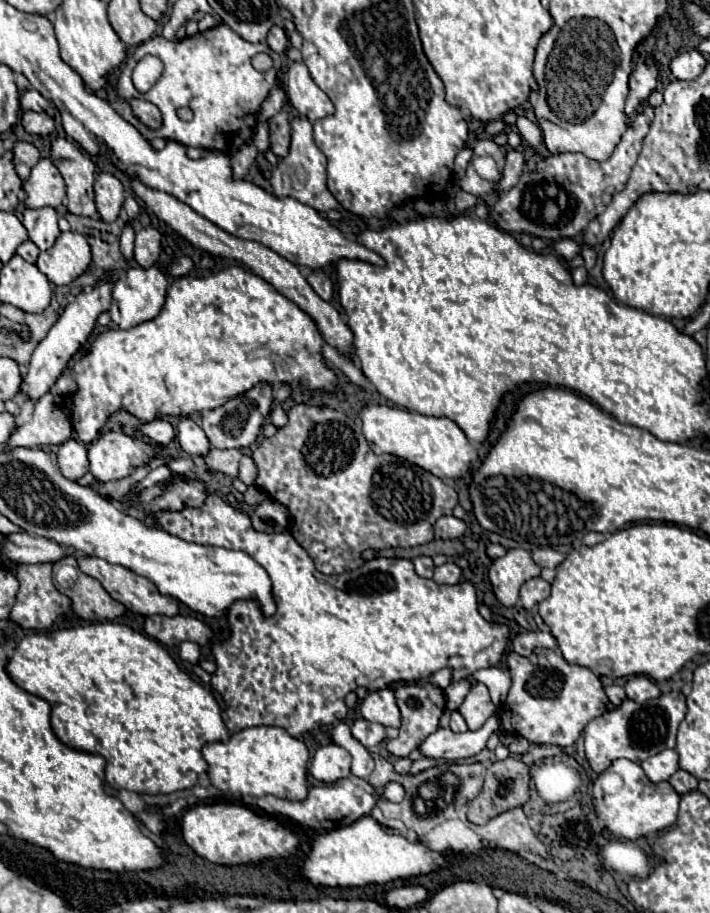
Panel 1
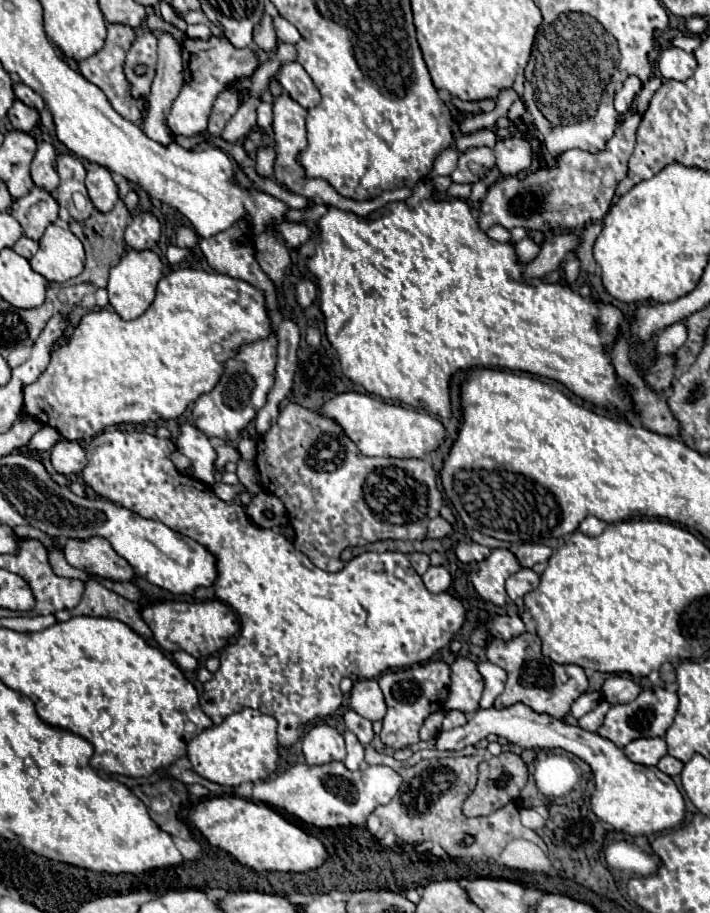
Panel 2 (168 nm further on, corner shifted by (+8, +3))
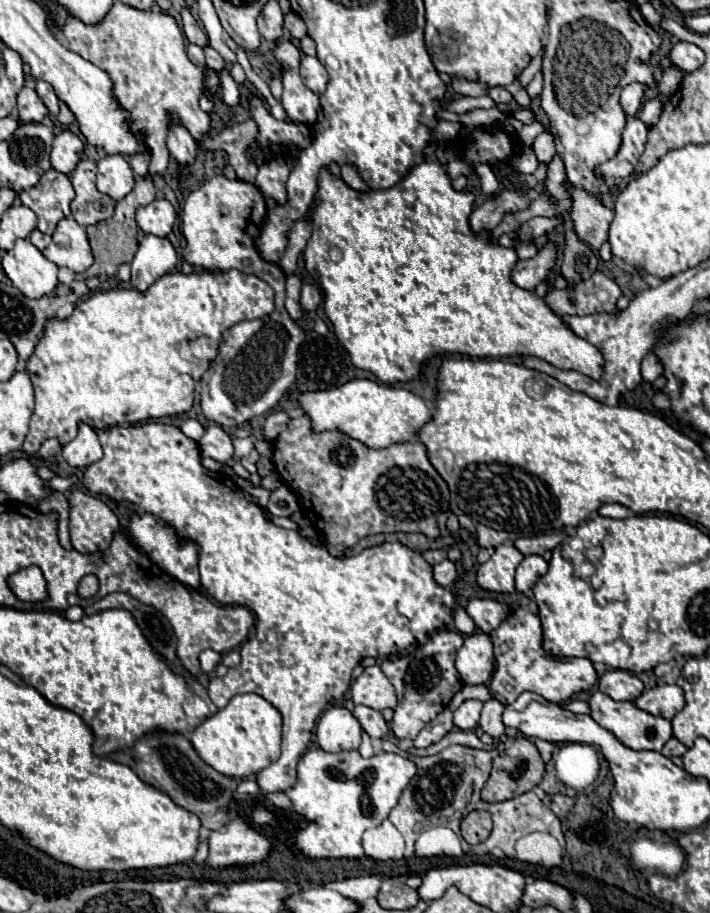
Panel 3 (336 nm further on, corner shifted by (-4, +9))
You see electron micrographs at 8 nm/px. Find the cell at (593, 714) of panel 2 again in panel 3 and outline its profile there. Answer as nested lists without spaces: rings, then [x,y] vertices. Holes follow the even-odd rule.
[[[604,692],[592,694],[592,698],[588,702],[592,706],[592,718],[602,728],[610,730],[624,746],[628,746],[632,750],[656,750],[656,752],[660,752],[662,746],[672,738],[672,726],[668,720],[664,720],[660,716],[650,716],[648,712],[634,708],[634,704],[630,704],[630,702],[614,702]]]

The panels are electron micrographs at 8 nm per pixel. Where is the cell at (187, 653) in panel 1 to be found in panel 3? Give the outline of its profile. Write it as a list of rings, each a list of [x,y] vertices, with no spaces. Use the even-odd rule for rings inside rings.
[[[204,650],[200,654],[200,668],[202,668],[202,672],[212,672],[218,662],[220,662],[220,654],[214,652],[214,650]]]

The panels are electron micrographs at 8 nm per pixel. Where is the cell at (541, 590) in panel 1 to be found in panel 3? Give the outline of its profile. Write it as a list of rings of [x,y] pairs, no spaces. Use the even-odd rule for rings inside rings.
[[[526,556],[516,568],[516,590],[528,592],[546,572],[548,564],[542,556]]]

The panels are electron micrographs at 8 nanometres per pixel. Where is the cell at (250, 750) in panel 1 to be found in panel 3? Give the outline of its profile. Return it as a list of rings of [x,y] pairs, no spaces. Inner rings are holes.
[[[258,694],[234,696],[226,708],[206,718],[190,736],[198,756],[224,776],[248,778],[270,766],[280,756],[282,716]]]

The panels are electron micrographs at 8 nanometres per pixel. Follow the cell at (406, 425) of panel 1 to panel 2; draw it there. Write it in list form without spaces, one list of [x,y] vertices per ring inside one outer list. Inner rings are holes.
[[[344,392],[334,396],[322,406],[326,418],[334,418],[346,436],[358,446],[366,456],[392,456],[392,458],[422,458],[426,452],[434,450],[446,436],[440,420],[426,412],[414,408],[404,408],[400,404],[390,404],[380,398],[370,398],[368,394]]]

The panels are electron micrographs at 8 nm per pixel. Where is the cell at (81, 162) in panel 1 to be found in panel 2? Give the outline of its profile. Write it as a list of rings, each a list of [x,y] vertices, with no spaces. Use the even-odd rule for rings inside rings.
[[[60,154],[56,168],[60,174],[60,186],[56,188],[54,194],[60,204],[60,218],[66,222],[86,220],[94,206],[84,188],[86,170],[82,162],[72,154]]]

